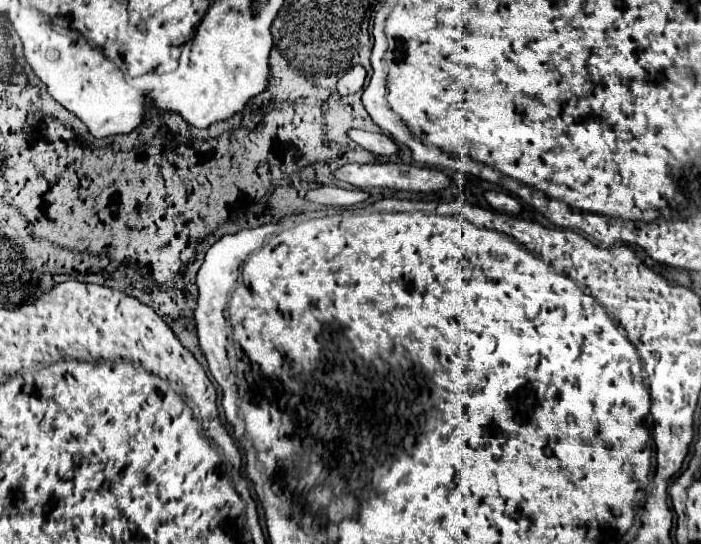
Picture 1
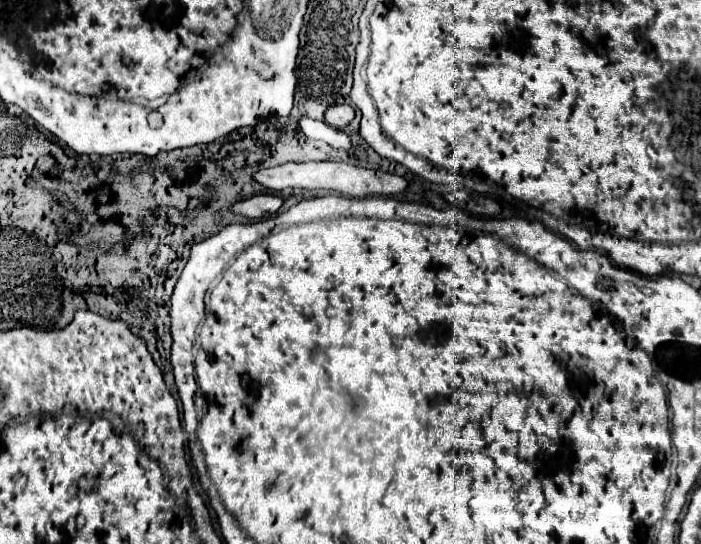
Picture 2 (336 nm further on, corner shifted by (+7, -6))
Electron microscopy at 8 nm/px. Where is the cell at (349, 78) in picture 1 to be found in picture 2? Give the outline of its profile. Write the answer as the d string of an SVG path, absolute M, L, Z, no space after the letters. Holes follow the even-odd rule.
M337 104L327 108L325 112L325 122L333 128L345 128L351 124L351 120L355 118L355 110L349 104Z

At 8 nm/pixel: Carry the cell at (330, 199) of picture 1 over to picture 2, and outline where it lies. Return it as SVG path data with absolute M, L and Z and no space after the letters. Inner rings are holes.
M257 194L253 198L247 198L247 200L231 204L229 210L233 214L257 220L257 218L269 218L269 216L273 216L281 208L281 204L283 204L283 198L279 198L275 194Z

